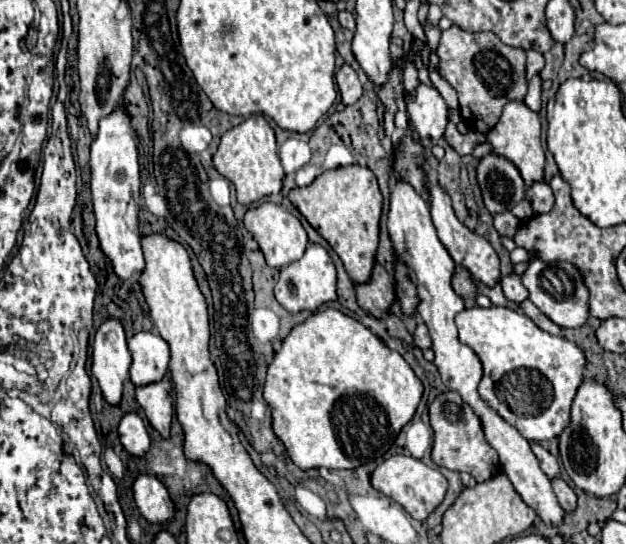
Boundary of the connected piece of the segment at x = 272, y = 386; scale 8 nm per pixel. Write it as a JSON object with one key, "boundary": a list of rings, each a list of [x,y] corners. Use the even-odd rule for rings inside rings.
{"boundary":[[[328,307],[312,313],[282,339],[266,371],[264,399],[272,407],[274,433],[300,469],[354,469],[386,455],[400,429],[414,417],[422,391],[422,381],[398,351],[386,347],[360,321]],[[302,339],[306,339],[306,405],[302,405]]]}

